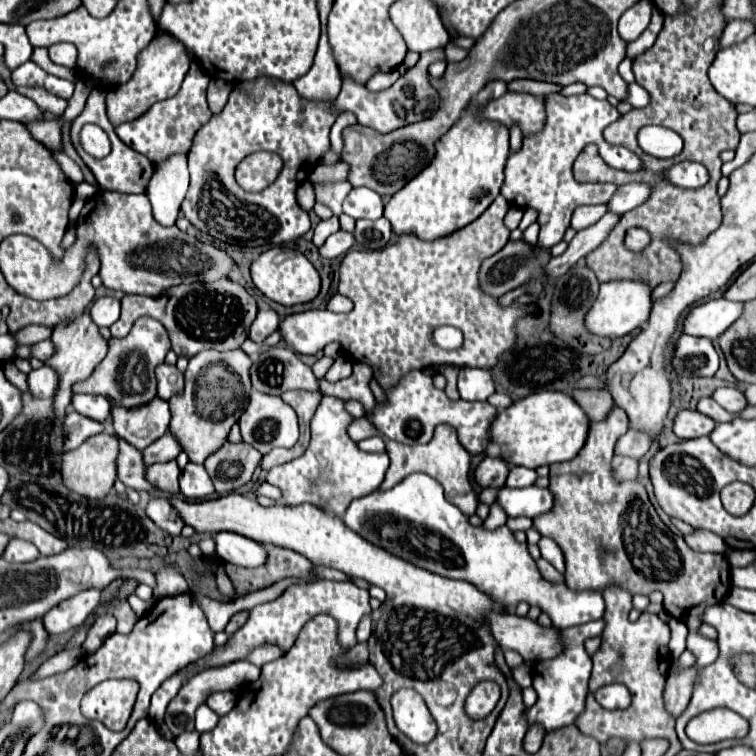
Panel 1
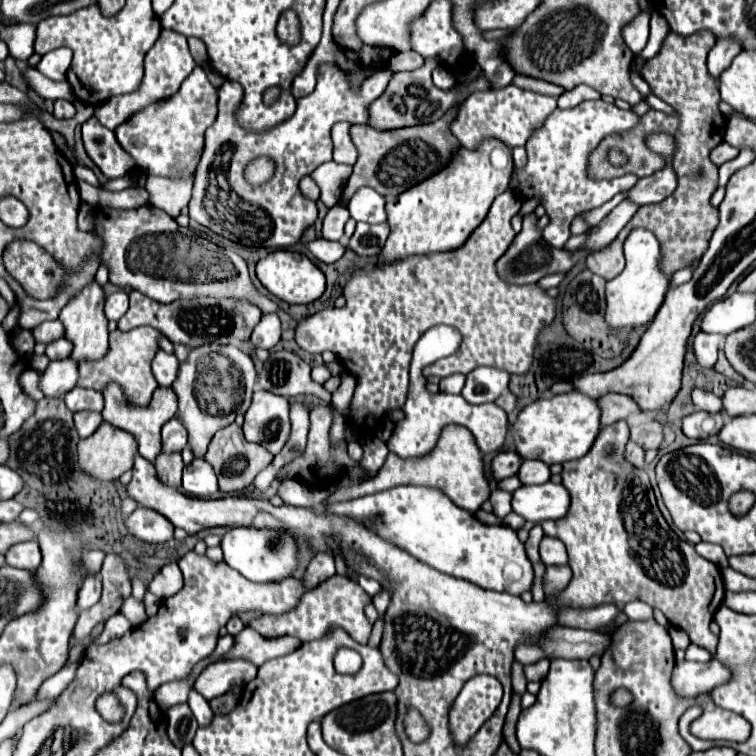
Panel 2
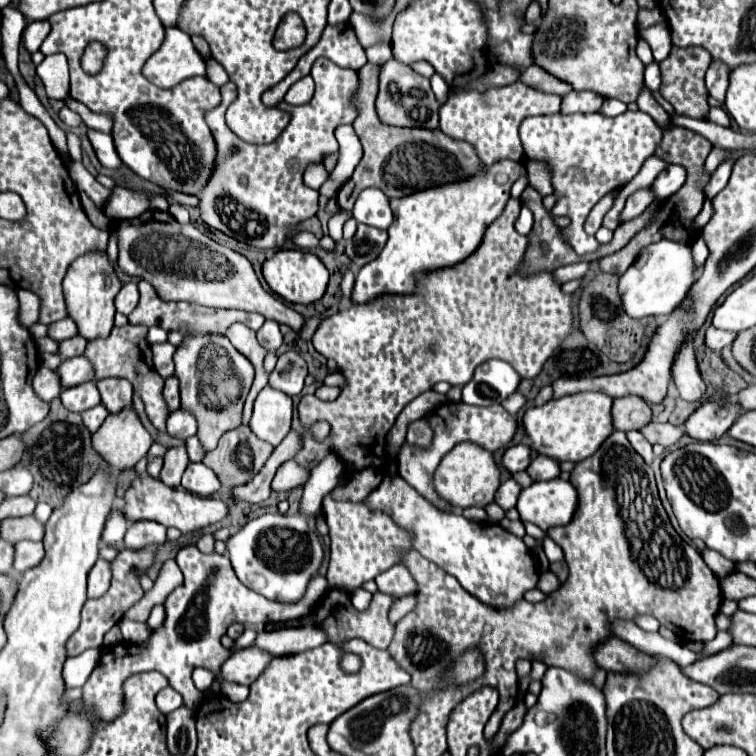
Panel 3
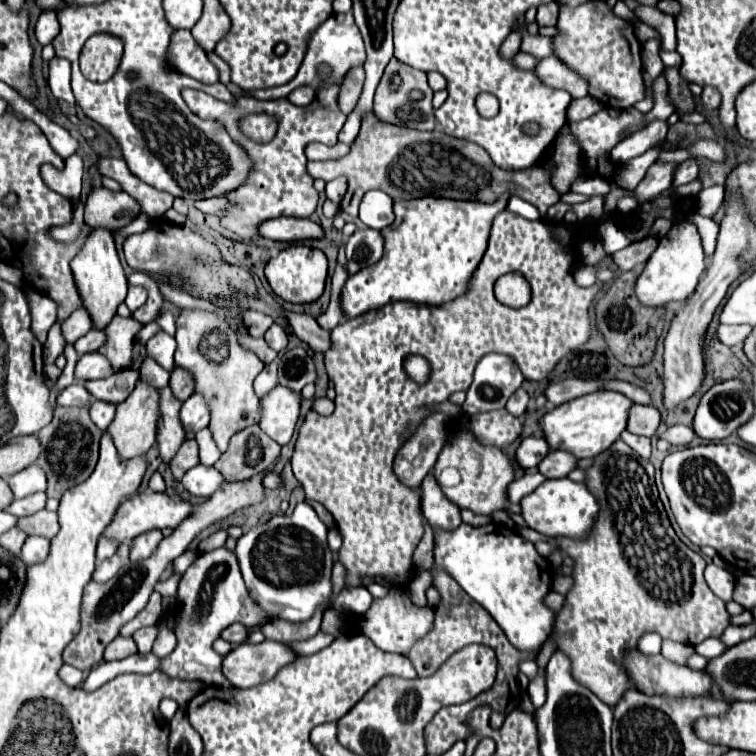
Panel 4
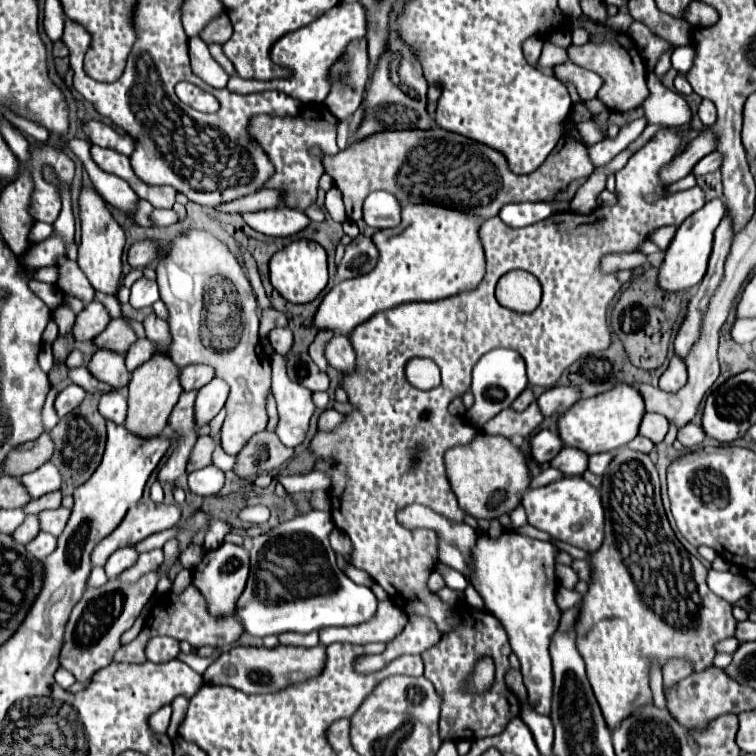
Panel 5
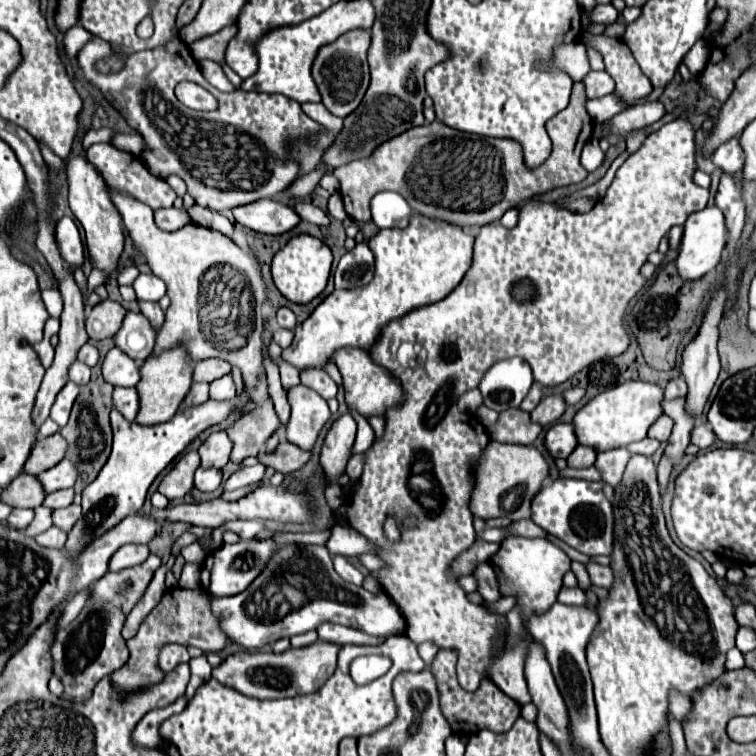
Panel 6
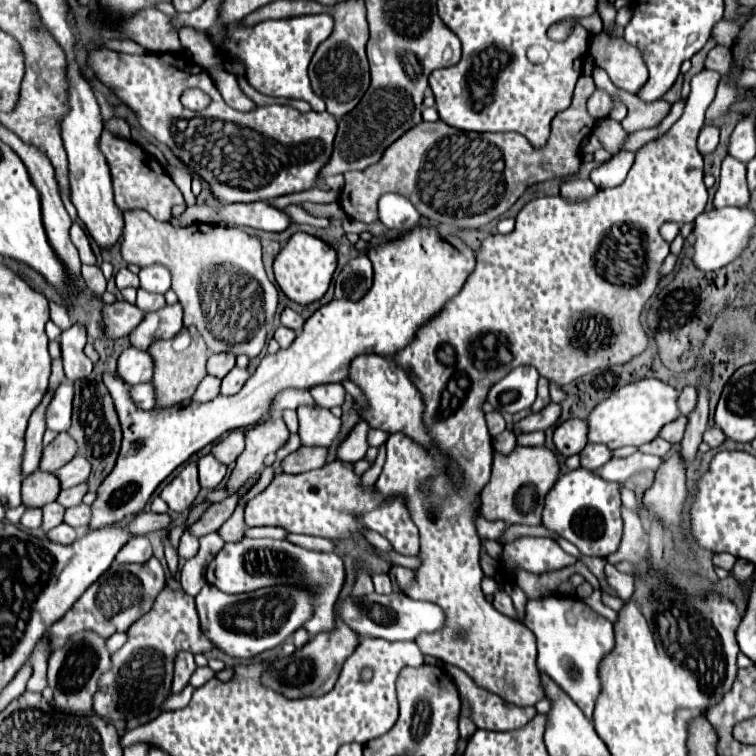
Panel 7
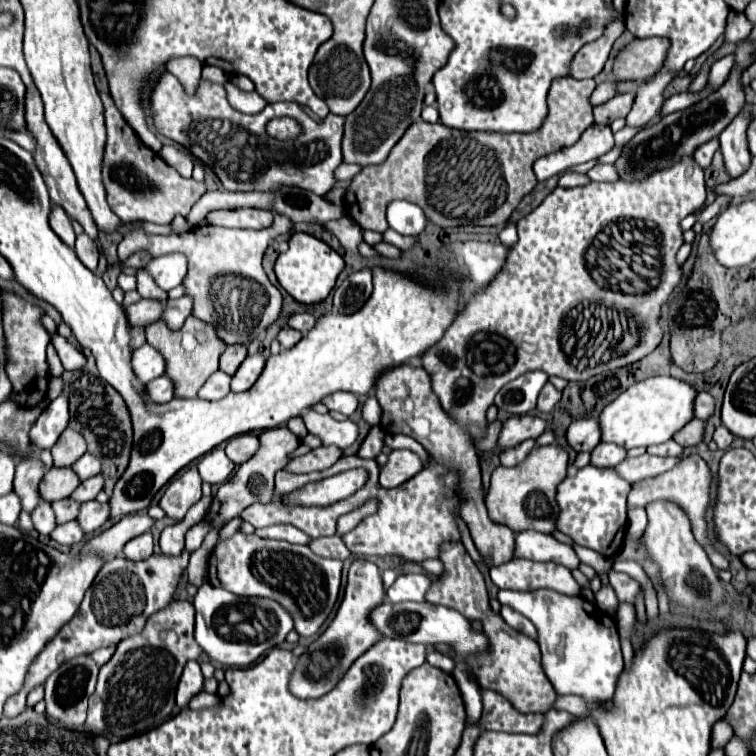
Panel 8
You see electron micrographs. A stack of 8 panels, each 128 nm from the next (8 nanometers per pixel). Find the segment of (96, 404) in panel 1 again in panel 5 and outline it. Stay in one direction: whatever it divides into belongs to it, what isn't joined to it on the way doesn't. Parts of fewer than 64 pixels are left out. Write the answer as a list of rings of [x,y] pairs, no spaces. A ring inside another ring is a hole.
[[[70,384],[70,386],[66,386],[58,396],[56,396],[56,412],[58,412],[58,416],[60,418],[64,418],[68,412],[72,412],[78,404],[80,404],[80,400],[84,400],[84,388],[80,388],[80,386],[76,386],[76,384]]]

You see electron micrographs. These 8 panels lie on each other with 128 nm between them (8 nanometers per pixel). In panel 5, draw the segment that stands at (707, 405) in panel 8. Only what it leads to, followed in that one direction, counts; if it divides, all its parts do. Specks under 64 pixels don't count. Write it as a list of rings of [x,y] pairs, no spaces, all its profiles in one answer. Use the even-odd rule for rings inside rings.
[[[674,356],[670,360],[668,370],[660,376],[660,388],[664,392],[678,392],[684,384],[686,384],[686,364],[678,356]]]

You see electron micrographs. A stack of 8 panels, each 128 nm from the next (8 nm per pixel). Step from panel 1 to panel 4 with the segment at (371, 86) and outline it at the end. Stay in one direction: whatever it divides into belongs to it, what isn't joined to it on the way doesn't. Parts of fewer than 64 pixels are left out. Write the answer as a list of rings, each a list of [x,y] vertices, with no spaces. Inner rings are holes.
[[[334,84],[332,88],[318,92],[316,98],[304,108],[294,106],[286,98],[268,100],[268,102],[260,102],[256,98],[238,98],[236,104],[230,106],[230,104],[224,104],[224,102],[212,98],[210,94],[206,94],[202,90],[192,90],[192,88],[182,90],[182,98],[188,104],[188,108],[202,118],[220,120],[228,128],[230,136],[240,146],[244,146],[244,150],[248,152],[248,156],[254,162],[252,178],[248,178],[248,184],[242,184],[236,192],[226,196],[230,200],[230,210],[222,216],[222,224],[226,228],[236,232],[240,238],[254,238],[254,236],[258,236],[258,224],[268,218],[278,218],[278,216],[308,218],[316,210],[318,196],[316,196],[316,188],[314,188],[314,178],[306,170],[304,148],[308,142],[322,142],[326,146],[336,144],[338,132],[342,130],[342,126],[346,122],[346,116],[338,110],[338,102],[336,102],[338,90],[340,90],[340,84]],[[260,112],[274,116],[278,122],[276,136],[264,144],[254,142],[252,138],[246,138],[246,134],[238,126],[238,122],[242,118],[246,118],[250,114],[260,114]]]

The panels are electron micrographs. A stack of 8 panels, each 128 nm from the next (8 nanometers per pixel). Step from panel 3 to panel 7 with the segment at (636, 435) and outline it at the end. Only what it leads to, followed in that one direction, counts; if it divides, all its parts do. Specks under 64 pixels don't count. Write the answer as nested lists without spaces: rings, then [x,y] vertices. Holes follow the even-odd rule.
[[[656,438],[656,440],[640,446],[640,452],[644,452],[644,454],[656,454],[656,456],[660,456],[660,458],[664,458],[670,450],[672,450],[672,444],[668,444],[668,442],[662,440],[662,438]]]

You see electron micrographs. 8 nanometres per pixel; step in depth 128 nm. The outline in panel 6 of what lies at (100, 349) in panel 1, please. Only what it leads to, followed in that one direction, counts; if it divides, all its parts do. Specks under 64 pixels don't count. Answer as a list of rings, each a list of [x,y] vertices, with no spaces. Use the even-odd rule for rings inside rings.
[[[84,152],[72,154],[68,162],[68,200],[70,200],[70,210],[78,218],[78,222],[84,228],[86,234],[86,248],[88,256],[94,268],[106,270],[108,274],[116,268],[120,252],[124,248],[124,230],[122,230],[122,218],[116,206],[112,204],[108,196],[108,186],[98,174],[98,170],[86,160]]]

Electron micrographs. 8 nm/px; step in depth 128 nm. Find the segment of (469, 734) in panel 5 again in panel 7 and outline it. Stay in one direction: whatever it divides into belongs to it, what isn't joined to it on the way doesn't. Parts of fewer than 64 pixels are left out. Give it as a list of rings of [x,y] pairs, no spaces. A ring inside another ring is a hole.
[[[446,666],[446,670],[448,670],[448,676],[454,680],[460,692],[460,698],[472,700],[472,720],[476,720],[478,728],[482,730],[518,730],[536,716],[536,708],[520,708],[516,704],[506,702],[494,692],[478,687],[460,668]]]

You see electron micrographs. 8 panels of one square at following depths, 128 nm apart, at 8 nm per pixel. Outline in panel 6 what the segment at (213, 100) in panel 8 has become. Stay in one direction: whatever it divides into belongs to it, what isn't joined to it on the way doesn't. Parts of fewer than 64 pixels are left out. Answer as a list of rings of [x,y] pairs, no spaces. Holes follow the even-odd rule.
[[[94,38],[78,52],[78,64],[84,70],[86,80],[98,86],[102,94],[122,112],[126,122],[142,134],[142,138],[148,144],[148,152],[142,154],[142,160],[144,164],[148,164],[148,170],[160,178],[166,178],[168,174],[180,176],[188,184],[188,192],[192,194],[192,198],[202,208],[210,210],[236,208],[262,198],[274,198],[278,192],[284,192],[300,176],[300,164],[290,154],[290,144],[304,140],[308,136],[314,138],[320,132],[328,132],[322,124],[308,118],[296,100],[290,100],[282,94],[260,94],[244,90],[234,90],[230,94],[224,94],[216,90],[206,82],[198,62],[192,58],[188,46],[182,40],[172,40],[172,44],[166,44],[164,48],[130,54],[120,72],[114,74],[98,72],[96,64],[106,60],[108,56],[112,56],[112,48],[102,38]],[[184,80],[202,84],[206,90],[210,90],[210,94],[214,94],[214,98],[218,100],[218,108],[214,112],[196,112],[184,108],[174,96],[176,84]]]

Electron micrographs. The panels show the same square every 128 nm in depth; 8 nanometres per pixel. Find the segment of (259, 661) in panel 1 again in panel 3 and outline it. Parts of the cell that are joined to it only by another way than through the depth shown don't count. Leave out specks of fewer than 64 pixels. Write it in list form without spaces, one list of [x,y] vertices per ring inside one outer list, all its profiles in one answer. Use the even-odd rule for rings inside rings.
[[[304,626],[304,628],[278,628],[272,632],[258,632],[254,646],[270,652],[272,656],[290,656],[300,654],[320,644],[326,644],[328,636],[320,628]],[[164,688],[156,696],[156,706],[162,714],[170,714],[172,710],[182,706],[182,696],[174,688]]]

